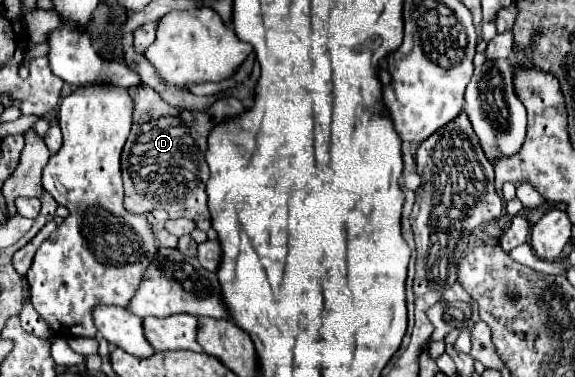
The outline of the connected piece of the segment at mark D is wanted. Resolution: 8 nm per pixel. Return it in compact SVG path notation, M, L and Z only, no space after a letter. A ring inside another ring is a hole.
M148 85L130 87L130 95L134 99L134 123L122 151L122 179L126 191L124 207L136 215L150 213L152 209L164 209L170 219L210 219L204 191L210 175L204 159L206 137L216 123L242 113L244 105L230 97L230 103L226 99L218 99L206 111L178 109L168 105ZM160 119L168 121L156 123Z

